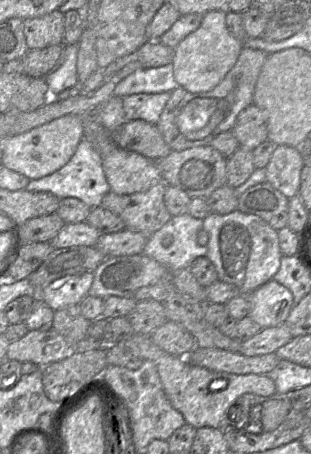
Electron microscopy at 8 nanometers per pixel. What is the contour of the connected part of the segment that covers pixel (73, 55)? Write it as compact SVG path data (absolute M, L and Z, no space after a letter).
M78 44L65 45L61 63L44 77L49 87L50 98L66 89L71 89L77 86L78 51Z

